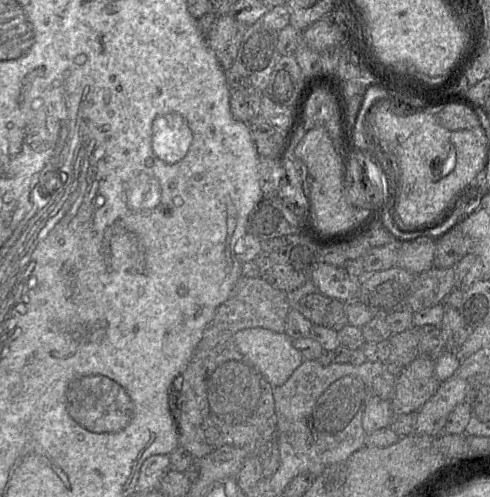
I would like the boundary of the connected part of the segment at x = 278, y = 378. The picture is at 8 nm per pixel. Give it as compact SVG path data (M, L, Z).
M262 327L246 328L234 335L238 350L272 386L284 384L304 361L285 332Z

